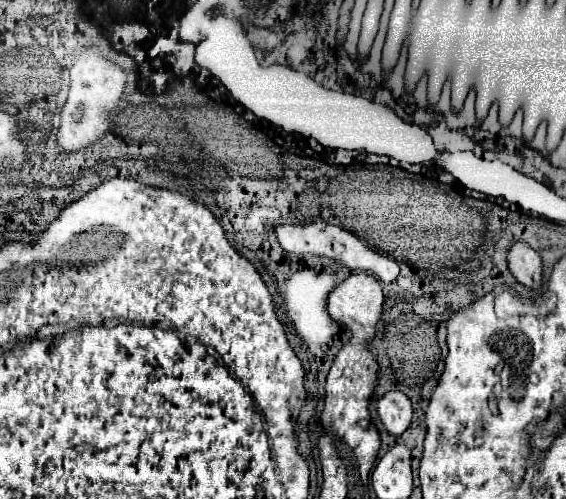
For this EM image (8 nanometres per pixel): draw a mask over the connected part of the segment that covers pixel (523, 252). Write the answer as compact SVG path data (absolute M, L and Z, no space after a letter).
M516 240L508 250L508 268L512 276L528 288L540 288L542 260L538 252L526 242Z

